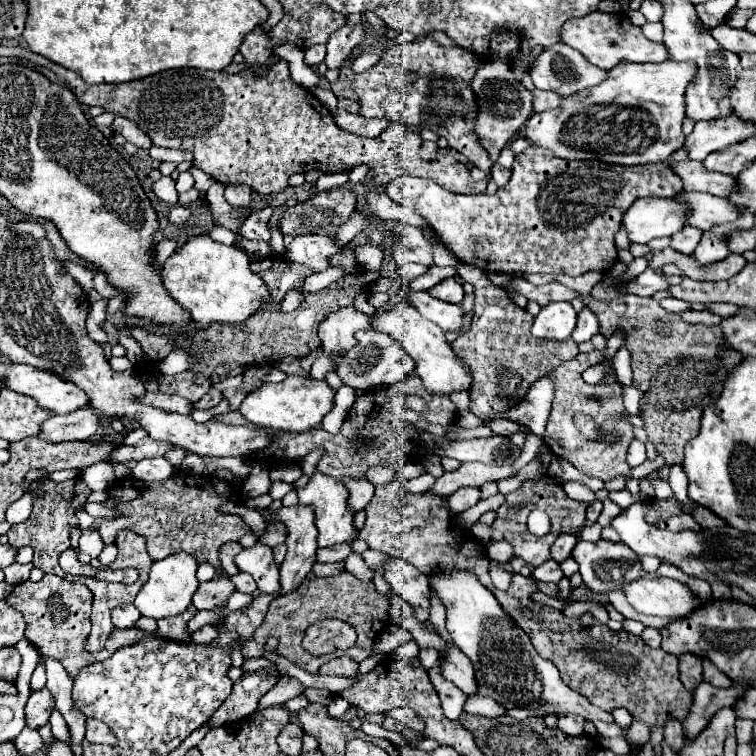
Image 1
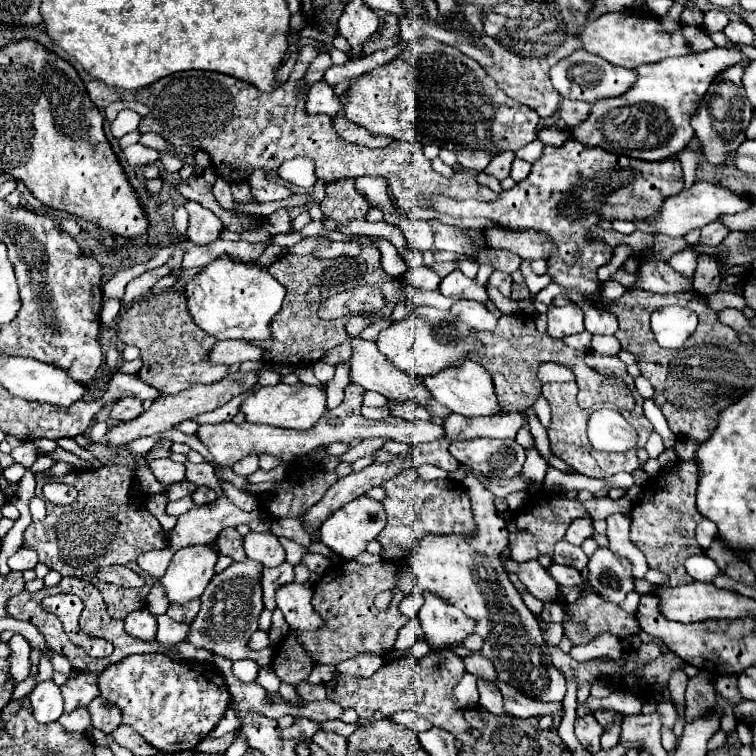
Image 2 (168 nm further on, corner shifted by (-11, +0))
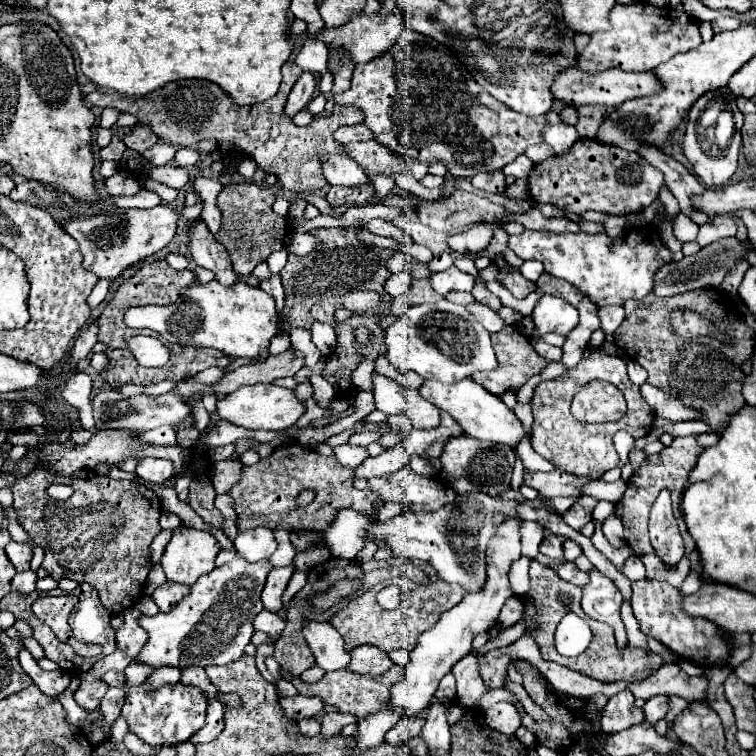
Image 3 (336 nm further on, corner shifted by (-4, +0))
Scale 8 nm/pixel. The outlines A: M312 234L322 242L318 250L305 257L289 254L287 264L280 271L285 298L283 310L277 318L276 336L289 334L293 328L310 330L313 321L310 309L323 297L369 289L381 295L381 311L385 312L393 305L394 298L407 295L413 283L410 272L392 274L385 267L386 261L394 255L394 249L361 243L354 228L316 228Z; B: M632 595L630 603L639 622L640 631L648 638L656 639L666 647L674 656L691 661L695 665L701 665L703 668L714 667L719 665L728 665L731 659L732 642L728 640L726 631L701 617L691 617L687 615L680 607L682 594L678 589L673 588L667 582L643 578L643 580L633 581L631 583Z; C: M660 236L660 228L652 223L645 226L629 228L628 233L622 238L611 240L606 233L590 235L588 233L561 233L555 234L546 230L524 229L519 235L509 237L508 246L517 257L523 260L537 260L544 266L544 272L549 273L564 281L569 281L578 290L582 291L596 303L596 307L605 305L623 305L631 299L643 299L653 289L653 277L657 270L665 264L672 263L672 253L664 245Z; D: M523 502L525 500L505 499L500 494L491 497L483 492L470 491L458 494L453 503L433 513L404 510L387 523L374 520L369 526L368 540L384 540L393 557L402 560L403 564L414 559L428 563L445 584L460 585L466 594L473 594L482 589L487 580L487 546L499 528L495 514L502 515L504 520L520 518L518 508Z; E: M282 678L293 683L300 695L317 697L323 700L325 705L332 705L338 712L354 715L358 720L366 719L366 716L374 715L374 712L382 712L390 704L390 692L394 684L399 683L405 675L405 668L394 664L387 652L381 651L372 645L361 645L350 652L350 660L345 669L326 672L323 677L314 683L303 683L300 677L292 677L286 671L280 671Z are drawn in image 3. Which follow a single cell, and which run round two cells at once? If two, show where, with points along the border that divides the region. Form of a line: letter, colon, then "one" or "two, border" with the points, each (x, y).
A: two, border (391, 273), (384, 283), (384, 288), (394, 297)
B: one
C: one
D: one
E: two, border (393, 663), (379, 675), (353, 673), (346, 667)

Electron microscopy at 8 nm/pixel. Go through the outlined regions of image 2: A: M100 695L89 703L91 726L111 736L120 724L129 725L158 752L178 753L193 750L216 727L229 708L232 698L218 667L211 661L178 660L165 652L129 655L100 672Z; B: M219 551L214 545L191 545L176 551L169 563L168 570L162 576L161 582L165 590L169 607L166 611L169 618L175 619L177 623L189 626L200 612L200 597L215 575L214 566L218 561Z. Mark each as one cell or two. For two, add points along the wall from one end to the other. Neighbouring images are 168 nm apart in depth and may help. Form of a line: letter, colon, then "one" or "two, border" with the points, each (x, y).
A: two, border (99, 696), (111, 702), (119, 709), (122, 723)
B: two, border (199, 598), (195, 597), (182, 603), (169, 604)

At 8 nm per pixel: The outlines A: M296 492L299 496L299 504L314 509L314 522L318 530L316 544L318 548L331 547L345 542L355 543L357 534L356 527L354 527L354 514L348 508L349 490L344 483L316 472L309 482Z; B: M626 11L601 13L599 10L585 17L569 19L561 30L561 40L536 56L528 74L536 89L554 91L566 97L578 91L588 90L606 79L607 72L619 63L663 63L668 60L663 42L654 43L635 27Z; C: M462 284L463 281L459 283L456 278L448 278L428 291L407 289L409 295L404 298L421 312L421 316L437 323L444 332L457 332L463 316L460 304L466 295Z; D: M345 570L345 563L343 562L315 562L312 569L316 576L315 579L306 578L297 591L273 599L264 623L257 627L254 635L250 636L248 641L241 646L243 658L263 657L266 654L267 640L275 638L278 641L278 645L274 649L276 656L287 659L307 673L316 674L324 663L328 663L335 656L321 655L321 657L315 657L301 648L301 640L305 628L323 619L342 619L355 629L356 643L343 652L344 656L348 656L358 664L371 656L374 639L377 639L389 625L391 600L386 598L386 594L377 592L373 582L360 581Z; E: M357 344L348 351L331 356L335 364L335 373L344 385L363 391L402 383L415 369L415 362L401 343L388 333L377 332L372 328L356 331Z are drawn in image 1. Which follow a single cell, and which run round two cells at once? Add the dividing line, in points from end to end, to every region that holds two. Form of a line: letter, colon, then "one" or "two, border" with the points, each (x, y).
A: one
B: two, border (562, 41), (578, 50), (592, 64), (599, 66), (606, 73)
C: two, border (428, 291), (434, 298), (459, 304)
D: two, border (345, 571), (334, 576), (316, 577)
E: one

